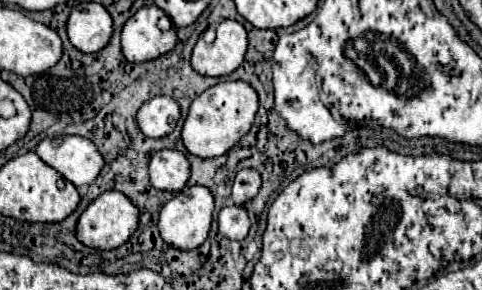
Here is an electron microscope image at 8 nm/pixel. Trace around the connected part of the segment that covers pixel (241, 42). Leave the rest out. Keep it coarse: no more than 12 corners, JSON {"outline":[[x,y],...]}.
{"outline":[[221,20],[213,44],[197,40],[193,70],[227,76],[247,52],[247,32]]}

